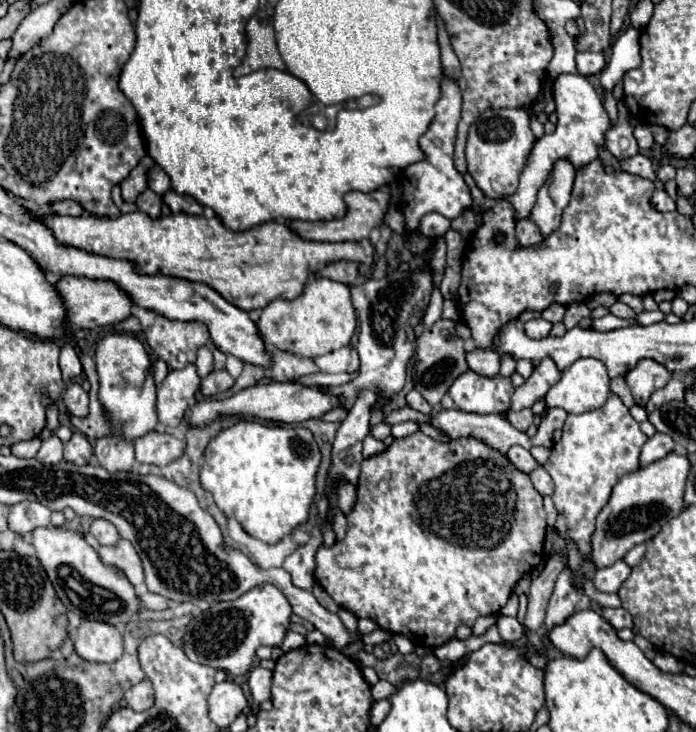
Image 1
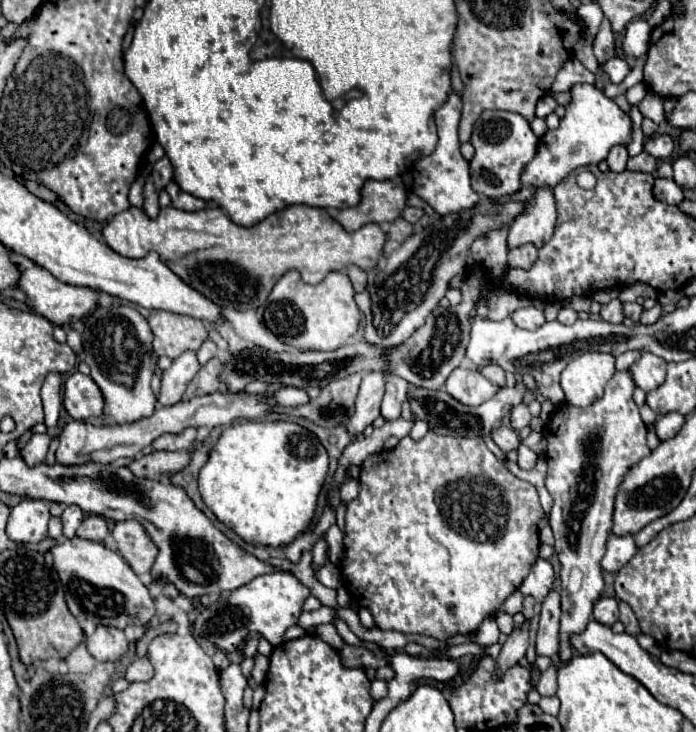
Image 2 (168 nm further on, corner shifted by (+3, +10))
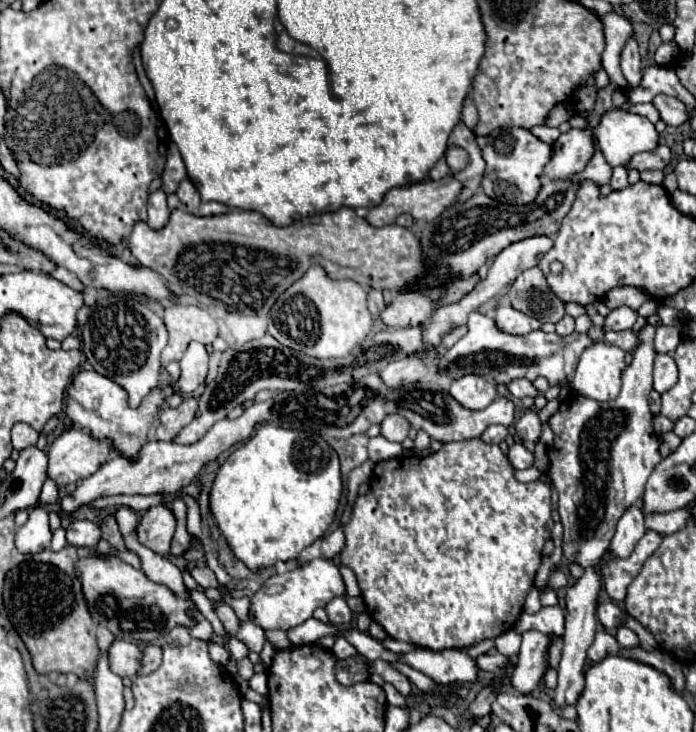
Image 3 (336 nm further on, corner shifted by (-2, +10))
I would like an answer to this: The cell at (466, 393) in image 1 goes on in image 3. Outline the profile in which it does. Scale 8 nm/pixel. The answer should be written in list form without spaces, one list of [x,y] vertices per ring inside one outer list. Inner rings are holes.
[[[466,375],[460,377],[458,381],[454,381],[450,385],[450,395],[466,409],[470,411],[478,411],[478,409],[486,409],[486,405],[490,405],[496,399],[496,383],[490,383],[486,377],[482,375]]]

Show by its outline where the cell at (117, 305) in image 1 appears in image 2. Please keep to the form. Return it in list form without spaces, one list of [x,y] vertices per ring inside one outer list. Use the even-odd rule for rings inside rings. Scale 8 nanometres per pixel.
[[[39,265],[21,273],[19,289],[27,295],[31,307],[39,315],[43,315],[45,319],[49,319],[55,325],[67,325],[71,321],[77,321],[77,319],[89,315],[99,305],[99,293],[95,289],[63,283],[63,281],[59,281],[55,275],[51,275],[47,269],[43,269]]]

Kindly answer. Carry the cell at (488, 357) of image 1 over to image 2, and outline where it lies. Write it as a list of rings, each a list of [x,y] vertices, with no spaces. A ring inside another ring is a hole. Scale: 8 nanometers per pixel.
[[[489,363],[489,365],[483,365],[479,371],[481,371],[489,381],[493,381],[495,385],[499,385],[499,387],[505,385],[505,371],[503,371],[499,365]]]

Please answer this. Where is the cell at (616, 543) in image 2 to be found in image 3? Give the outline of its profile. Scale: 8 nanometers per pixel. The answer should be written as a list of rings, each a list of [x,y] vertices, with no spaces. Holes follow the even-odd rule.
[[[636,505],[628,507],[616,525],[616,533],[614,533],[614,539],[610,545],[610,553],[618,555],[622,559],[628,557],[644,533],[646,533],[646,527],[644,527],[642,509]]]

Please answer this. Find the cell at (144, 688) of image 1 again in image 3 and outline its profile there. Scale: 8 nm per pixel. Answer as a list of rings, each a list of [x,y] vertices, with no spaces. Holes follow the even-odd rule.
[[[146,645],[144,649],[144,659],[142,659],[142,669],[138,675],[150,675],[156,671],[162,663],[162,649],[160,645]]]

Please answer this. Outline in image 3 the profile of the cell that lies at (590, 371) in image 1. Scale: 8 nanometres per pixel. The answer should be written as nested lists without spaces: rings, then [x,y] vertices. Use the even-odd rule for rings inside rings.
[[[598,341],[582,353],[572,379],[574,389],[596,401],[610,401],[620,393],[624,367],[622,349]]]

